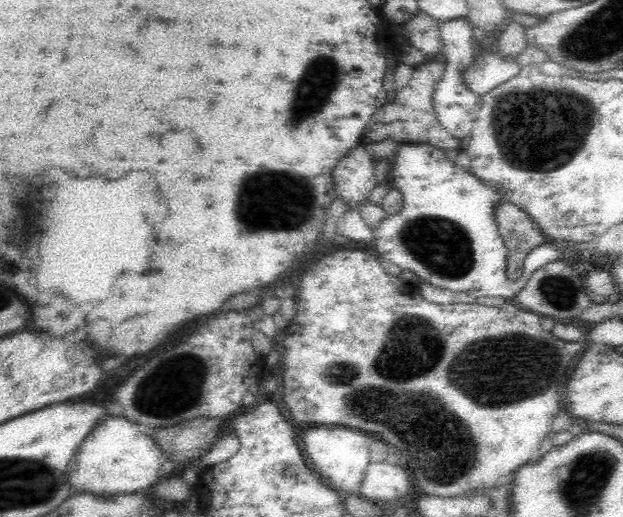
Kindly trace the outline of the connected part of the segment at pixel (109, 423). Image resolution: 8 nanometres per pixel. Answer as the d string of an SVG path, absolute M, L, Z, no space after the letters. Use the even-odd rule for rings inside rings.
M104 418L104 426L96 428L94 434L90 434L82 450L74 454L67 466L67 480L73 486L75 492L90 492L100 496L118 494L140 494L142 490L150 490L152 486L162 478L160 466L163 462L163 454L153 436L148 436L138 430L136 424L124 420L124 418Z

